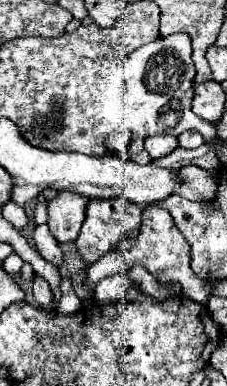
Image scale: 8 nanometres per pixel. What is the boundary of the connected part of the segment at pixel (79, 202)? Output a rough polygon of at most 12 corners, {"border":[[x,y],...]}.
{"border":[[59,191],[47,203],[47,225],[59,243],[77,239],[87,197]]}

